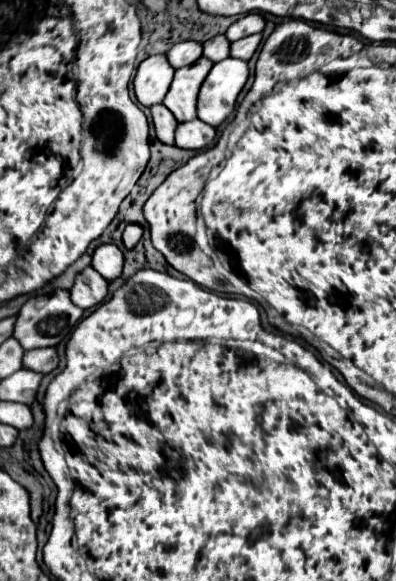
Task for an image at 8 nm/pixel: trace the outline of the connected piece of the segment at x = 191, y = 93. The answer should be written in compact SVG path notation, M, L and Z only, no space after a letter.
M198 58L192 66L184 66L176 70L170 90L162 102L174 114L176 122L188 122L196 118L198 90L210 68L212 62L208 58Z

